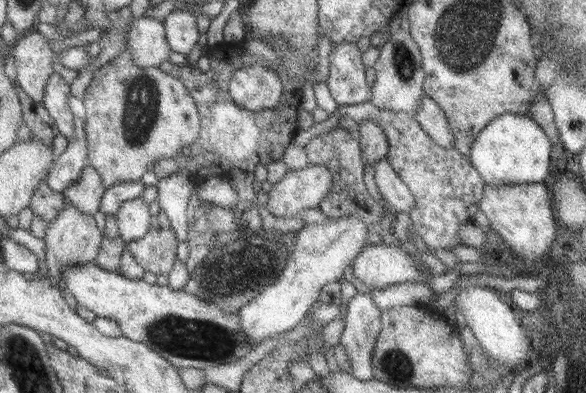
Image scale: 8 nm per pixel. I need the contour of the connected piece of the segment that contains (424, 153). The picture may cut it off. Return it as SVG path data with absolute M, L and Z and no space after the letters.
M365 101L356 105L338 106L335 114L341 119L349 118L357 123L367 120L381 128L388 143L384 160L414 199L414 206L408 213L411 220L409 227L421 238L428 252L432 253L439 248L451 250L456 244L461 244L457 229L469 221L467 207L479 202L485 186L470 166L468 158L452 147L436 146L421 131L415 117L405 112L381 110Z

